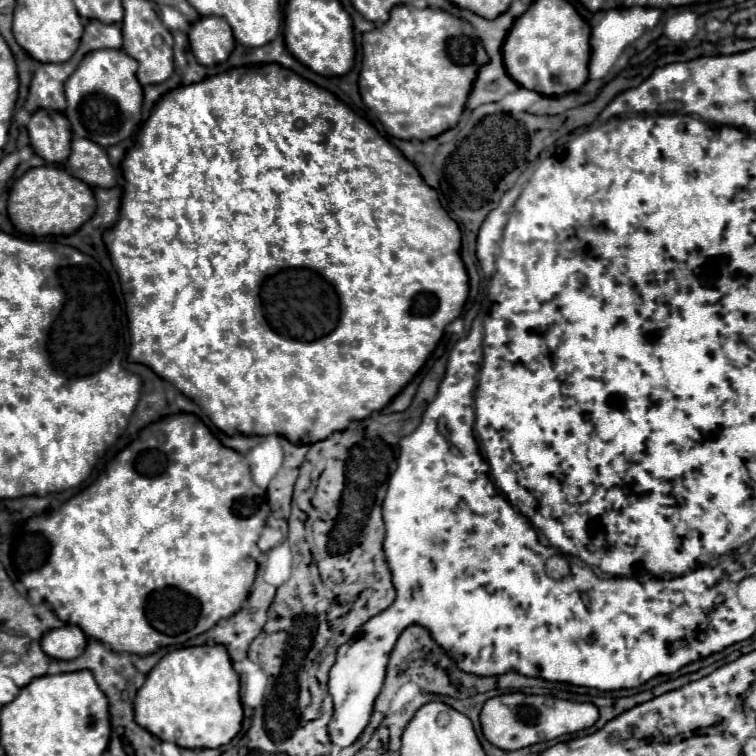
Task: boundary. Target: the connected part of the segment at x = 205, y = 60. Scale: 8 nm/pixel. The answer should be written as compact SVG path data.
M204 16L196 20L188 38L196 60L204 66L226 62L236 46L232 28L218 16Z

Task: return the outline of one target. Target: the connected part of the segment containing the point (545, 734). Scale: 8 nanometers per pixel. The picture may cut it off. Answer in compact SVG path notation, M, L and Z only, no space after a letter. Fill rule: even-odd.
M510 692L490 698L482 712L480 724L488 742L502 750L520 750L538 742L554 740L562 734L572 734L594 726L598 720L598 708L594 704L576 704L570 700L558 700L554 696L528 696Z

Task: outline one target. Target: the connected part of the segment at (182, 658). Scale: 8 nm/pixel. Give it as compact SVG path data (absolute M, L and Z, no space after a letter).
M204 644L192 648L180 648L166 654L146 676L144 686L138 690L136 722L162 740L172 740L182 748L218 748L228 744L242 728L242 704L240 704L240 678L232 668L232 660L222 644Z

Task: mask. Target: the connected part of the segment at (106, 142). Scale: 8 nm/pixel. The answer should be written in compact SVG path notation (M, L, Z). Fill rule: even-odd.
M104 48L82 58L74 74L66 80L68 106L64 116L70 120L74 136L88 138L106 148L126 140L134 132L142 112L142 86L136 80L136 70L138 62L124 54L124 50Z

